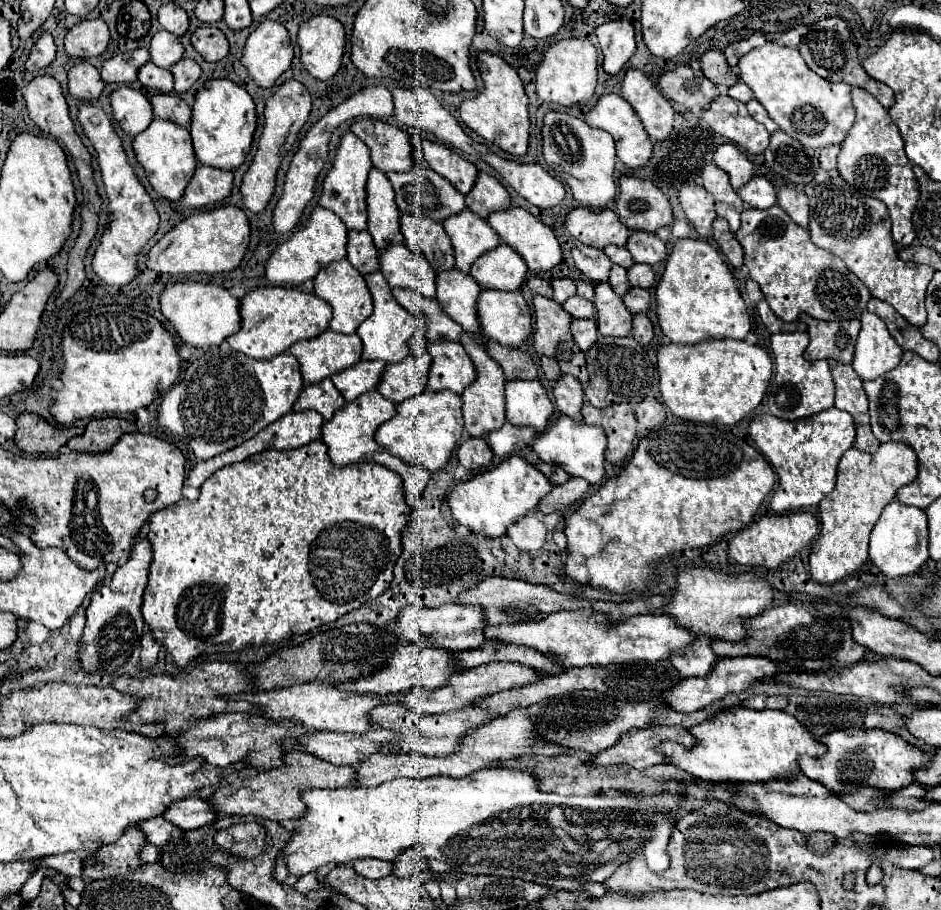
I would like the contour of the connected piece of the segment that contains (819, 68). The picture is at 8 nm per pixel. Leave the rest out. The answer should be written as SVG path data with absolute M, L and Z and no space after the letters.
M827 17L827 19L815 21L807 29L809 29L807 35L799 43L799 53L811 71L815 71L819 77L825 77L827 81L843 81L843 83L849 83L851 87L861 87L861 89L869 91L885 109L889 109L893 105L893 101L895 101L893 91L887 85L881 85L879 81L875 81L873 77L869 77L865 73L859 57L857 57L857 49L851 43L847 23L841 17Z

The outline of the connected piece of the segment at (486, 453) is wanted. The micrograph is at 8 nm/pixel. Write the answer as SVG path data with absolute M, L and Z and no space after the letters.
M467 439L459 447L459 463L469 471L487 467L491 459L493 459L493 453L489 451L489 443L485 443L485 439Z

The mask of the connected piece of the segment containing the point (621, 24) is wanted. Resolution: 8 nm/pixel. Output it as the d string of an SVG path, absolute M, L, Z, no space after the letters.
M607 21L595 29L603 51L603 69L611 75L619 73L635 53L635 33L629 21Z

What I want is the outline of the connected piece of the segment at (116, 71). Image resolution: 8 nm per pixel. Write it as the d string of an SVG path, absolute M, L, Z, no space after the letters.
M145 47L111 57L101 67L101 77L105 83L133 83L137 81L137 71L149 61L149 51Z

